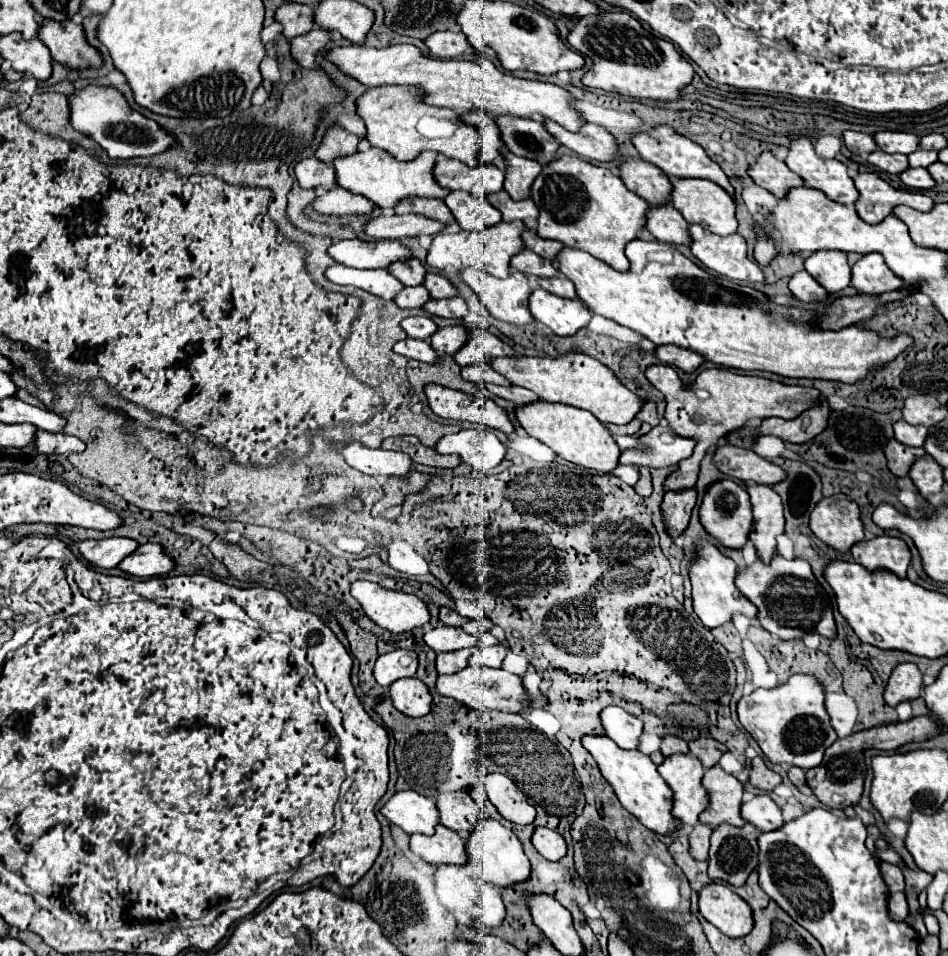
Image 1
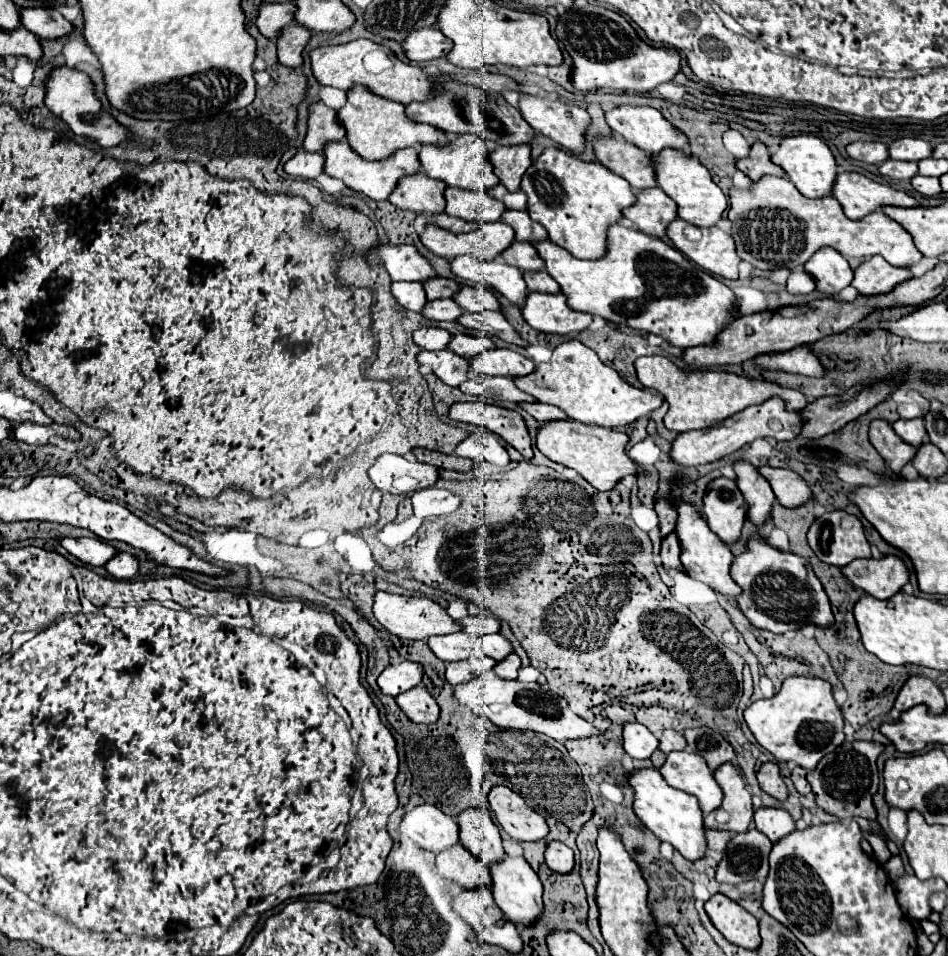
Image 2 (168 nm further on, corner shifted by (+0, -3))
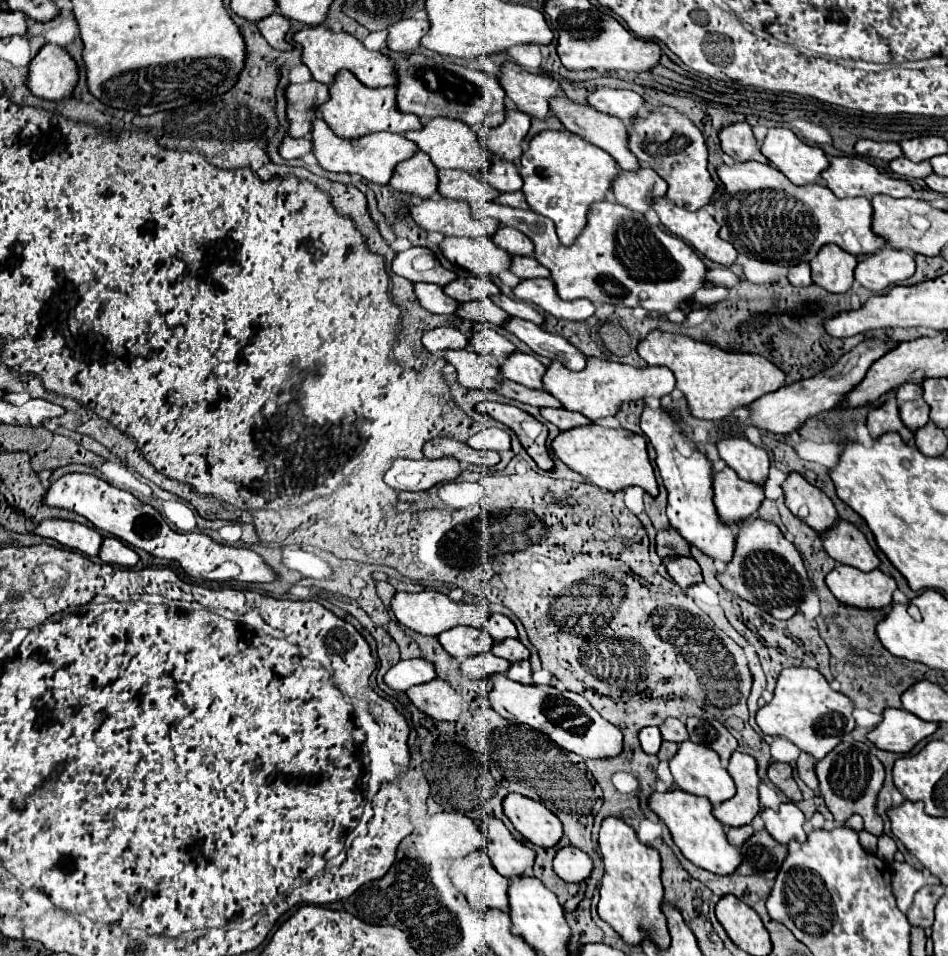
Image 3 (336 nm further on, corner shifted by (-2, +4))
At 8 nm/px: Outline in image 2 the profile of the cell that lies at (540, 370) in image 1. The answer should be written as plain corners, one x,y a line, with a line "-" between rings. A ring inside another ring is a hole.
569,340
557,346
549,362
537,364
537,370
529,376
515,378
515,384
519,390
535,396
539,402
561,408
573,420
603,428
631,424
639,416
645,416
663,404
661,394
653,394
647,388
635,388
627,384
613,368
603,364
591,348
577,340

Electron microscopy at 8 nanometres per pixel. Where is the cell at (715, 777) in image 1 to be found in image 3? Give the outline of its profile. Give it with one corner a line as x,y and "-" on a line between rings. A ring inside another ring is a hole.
735,751
729,759
727,771
735,781
737,793
719,807
713,807
713,815
719,823
727,827
749,825
751,819
761,811
757,797
757,763
753,757

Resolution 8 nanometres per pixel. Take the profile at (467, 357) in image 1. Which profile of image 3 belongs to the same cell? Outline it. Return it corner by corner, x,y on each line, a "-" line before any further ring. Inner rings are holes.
519,351
509,353
501,365
501,377
511,379
531,389
541,387
543,373
545,373
545,365
537,357
519,353

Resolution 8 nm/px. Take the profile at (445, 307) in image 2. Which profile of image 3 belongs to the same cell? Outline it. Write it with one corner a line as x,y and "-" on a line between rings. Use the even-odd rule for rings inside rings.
489,299
459,303
455,315
459,315
461,319
473,319
473,321
489,323
493,327
501,325
501,321
505,321
505,317
507,317
507,313
503,309
497,309
497,305
493,305
493,301
489,301

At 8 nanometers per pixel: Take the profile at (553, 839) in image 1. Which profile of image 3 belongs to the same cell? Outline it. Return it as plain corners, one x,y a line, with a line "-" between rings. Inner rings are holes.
565,845
557,851
557,855
553,859
553,867
555,867
555,873
563,881
581,883
583,879
589,877
593,863
591,863
591,857
587,853
583,853
581,849

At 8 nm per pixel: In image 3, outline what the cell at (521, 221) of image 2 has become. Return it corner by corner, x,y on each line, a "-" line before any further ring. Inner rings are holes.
505,193
497,199
497,203
501,205
507,205
507,207
513,207
513,209
523,209
523,211
529,211
529,205
525,201
525,195
523,193

